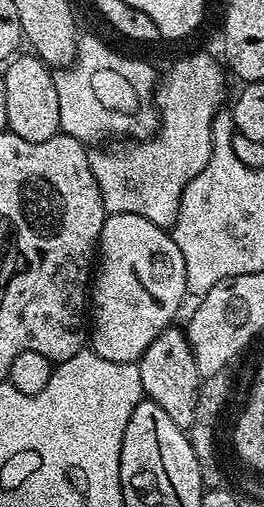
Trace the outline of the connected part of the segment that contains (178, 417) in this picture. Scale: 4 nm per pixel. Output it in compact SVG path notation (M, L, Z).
M175 328L161 331L161 335L157 335L157 339L153 339L153 343L149 343L149 347L140 355L137 364L144 394L150 401L157 403L157 407L165 410L177 427L187 431L197 421L201 378L186 332L182 328Z

